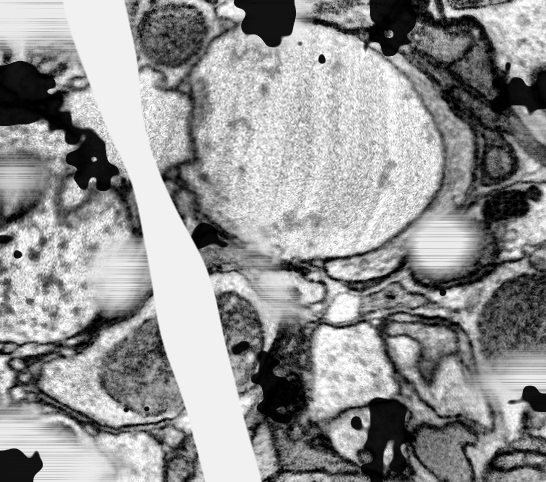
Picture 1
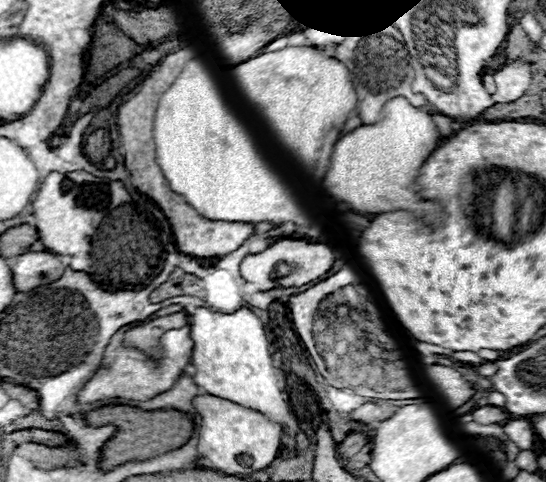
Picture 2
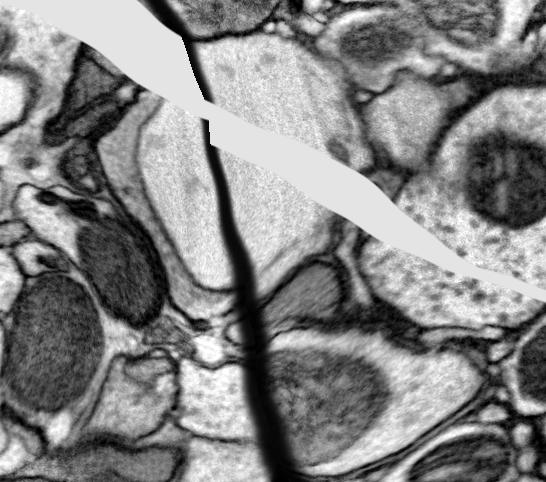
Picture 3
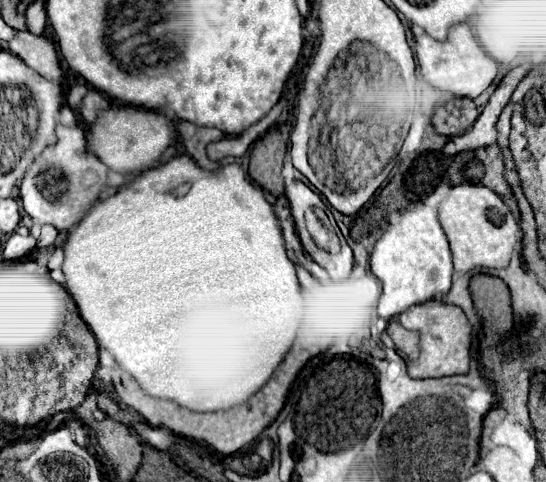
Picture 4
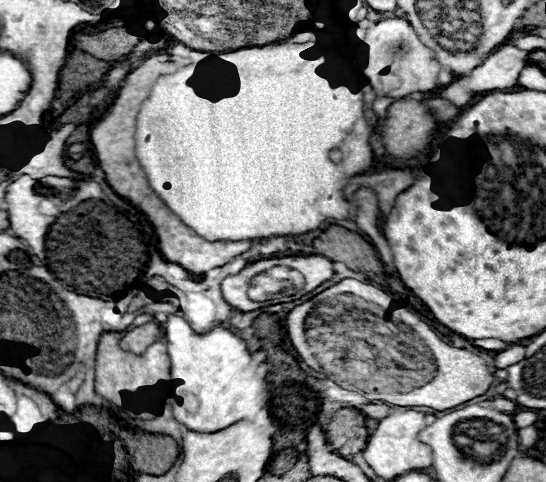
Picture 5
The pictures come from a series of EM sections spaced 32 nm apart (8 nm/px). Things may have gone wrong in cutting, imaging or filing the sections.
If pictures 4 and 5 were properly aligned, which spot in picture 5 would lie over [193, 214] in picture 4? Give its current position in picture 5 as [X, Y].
[308, 159]

